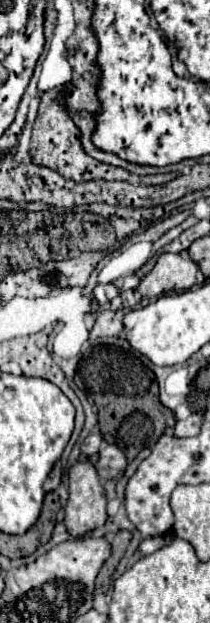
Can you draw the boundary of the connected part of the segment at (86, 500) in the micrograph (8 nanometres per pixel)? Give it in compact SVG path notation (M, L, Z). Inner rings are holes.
M89 460L87 462L77 462L75 466L71 466L67 476L69 500L67 500L67 506L65 506L65 526L67 526L71 536L83 536L83 534L103 526L105 520L107 520L107 512L103 510L107 506L107 498L103 500L105 490L99 482L95 466Z

